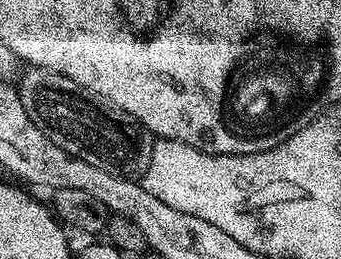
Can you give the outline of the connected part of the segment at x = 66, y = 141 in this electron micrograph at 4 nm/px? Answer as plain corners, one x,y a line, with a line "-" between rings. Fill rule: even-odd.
29,67
20,76
17,92
23,101
23,109
27,109
27,117
31,117
59,149
71,153
71,157
79,157
79,161
88,161
107,173
144,176
145,170
151,167
155,136
123,109
84,90
70,89
73,86
71,77
63,77
63,73

